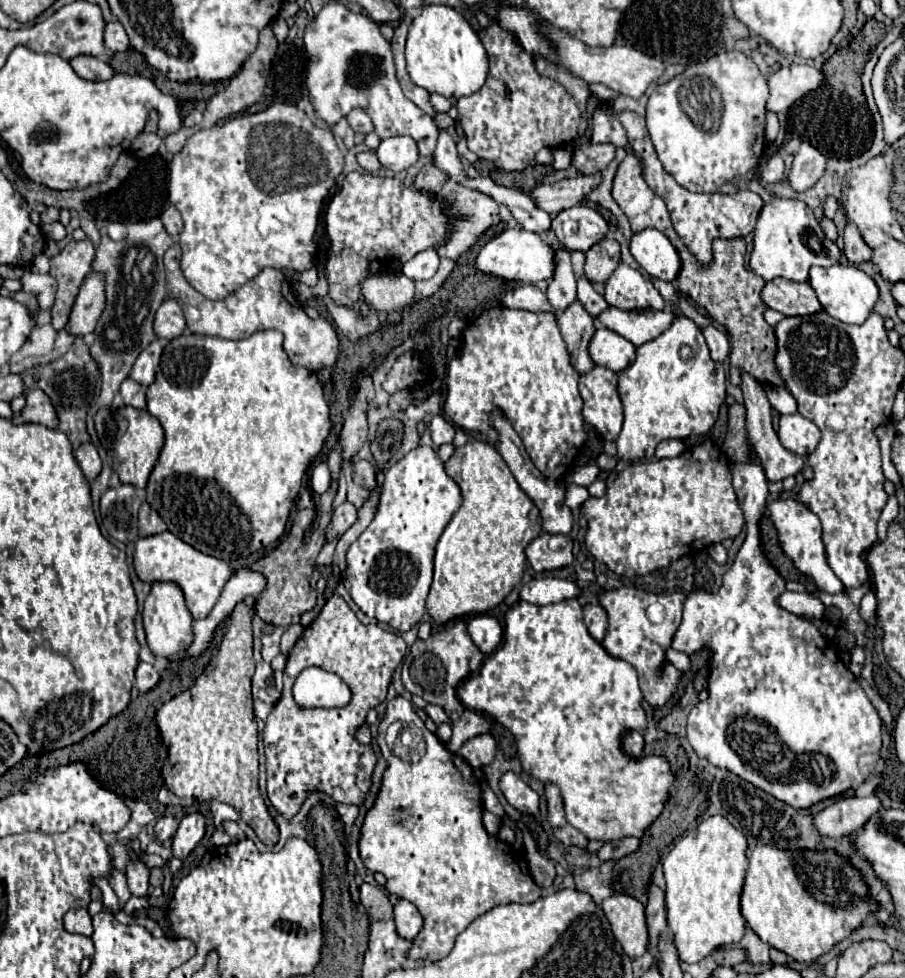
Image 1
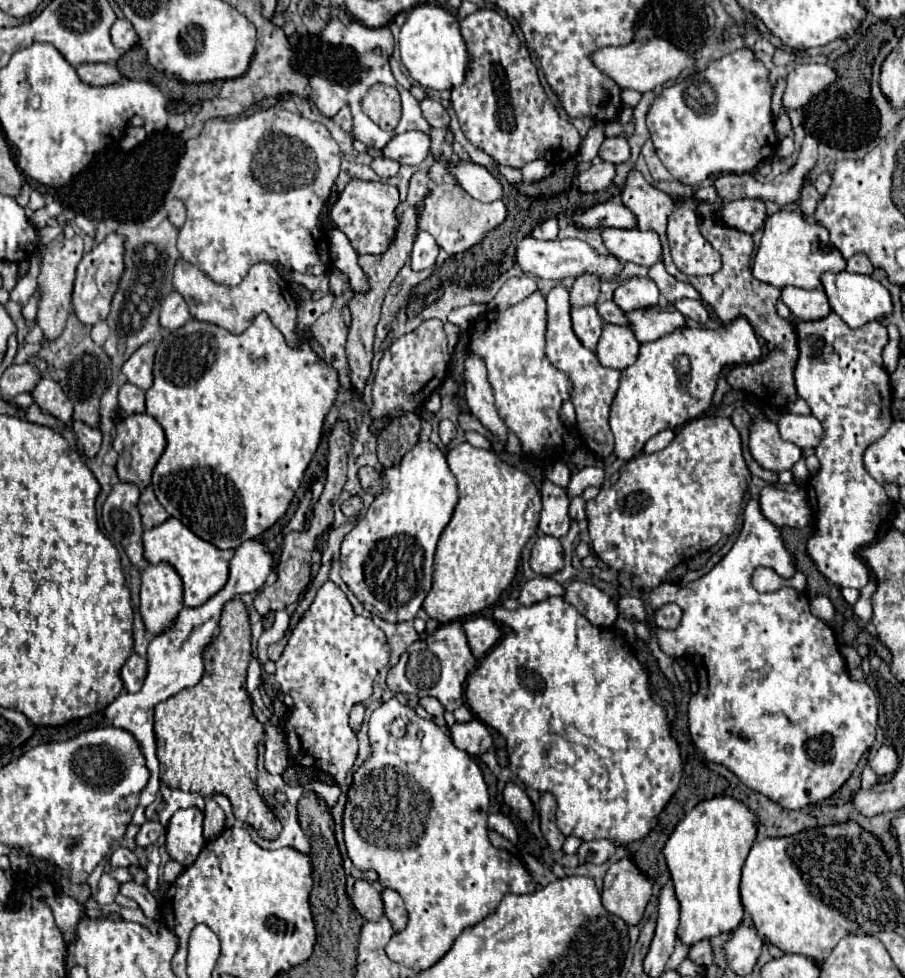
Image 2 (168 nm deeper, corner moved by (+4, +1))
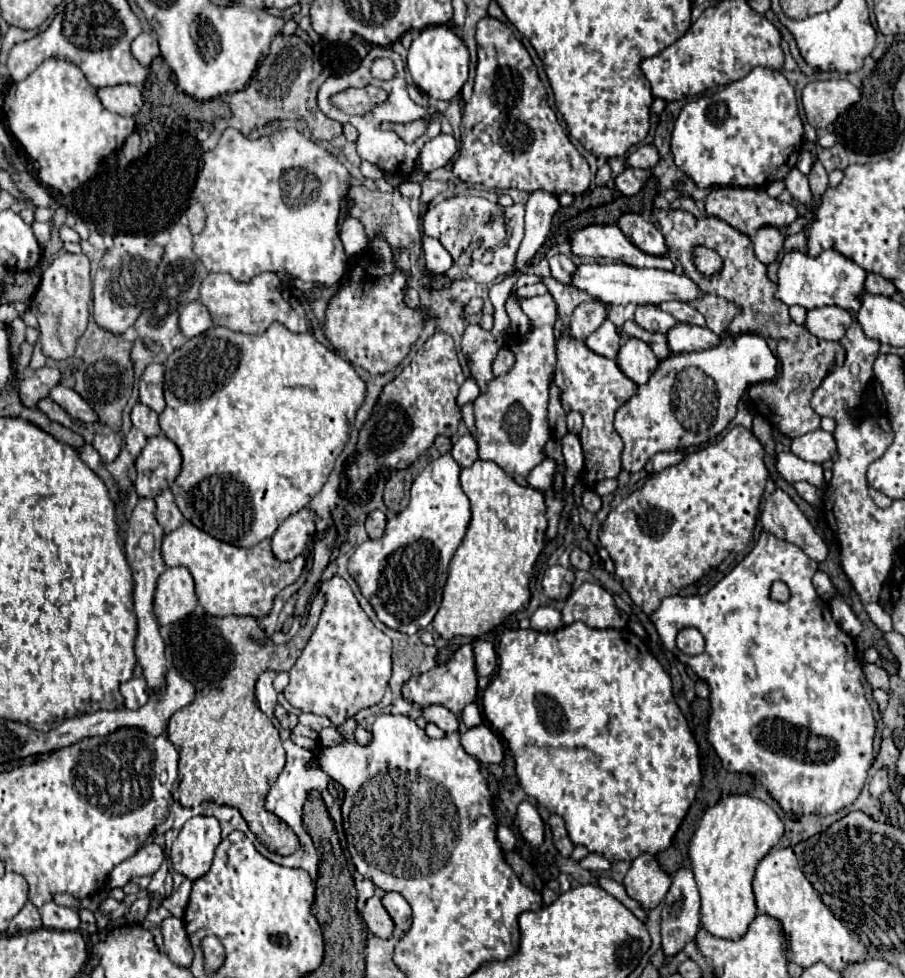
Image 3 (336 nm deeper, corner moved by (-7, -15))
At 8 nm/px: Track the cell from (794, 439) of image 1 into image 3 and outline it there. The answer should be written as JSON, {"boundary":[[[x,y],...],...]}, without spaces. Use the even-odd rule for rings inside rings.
{"boundary":[[[819,428],[819,430],[813,430],[813,432],[793,438],[791,452],[803,460],[823,464],[835,456],[837,446],[835,446],[833,434]]]}

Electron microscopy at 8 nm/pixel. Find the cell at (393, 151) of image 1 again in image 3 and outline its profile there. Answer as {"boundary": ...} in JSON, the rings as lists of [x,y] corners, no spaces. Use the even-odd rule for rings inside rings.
{"boundary":[[[439,134],[425,144],[423,152],[419,154],[417,168],[429,174],[435,168],[445,166],[455,154],[457,154],[457,140],[453,138],[453,134]]]}

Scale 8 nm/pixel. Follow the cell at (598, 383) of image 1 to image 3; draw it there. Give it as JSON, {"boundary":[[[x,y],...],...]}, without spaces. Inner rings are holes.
{"boundary":[[[565,332],[563,338],[557,342],[555,382],[561,390],[563,408],[577,410],[583,416],[583,430],[579,438],[585,454],[585,468],[581,472],[581,482],[587,486],[595,486],[599,480],[617,478],[621,472],[623,440],[613,428],[613,414],[637,392],[637,384],[619,370],[615,360],[591,352],[585,342],[571,338],[569,332]]]}

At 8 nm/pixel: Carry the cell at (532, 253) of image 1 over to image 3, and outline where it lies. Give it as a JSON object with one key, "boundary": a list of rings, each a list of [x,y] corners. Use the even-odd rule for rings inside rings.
{"boundary":[[[611,262],[611,264],[581,264],[577,266],[577,272],[573,276],[573,284],[579,290],[589,292],[591,296],[599,298],[605,304],[659,304],[667,300],[681,300],[691,302],[697,298],[703,298],[705,292],[685,274],[675,274],[669,270],[657,270],[657,268],[635,268],[623,262]]]}

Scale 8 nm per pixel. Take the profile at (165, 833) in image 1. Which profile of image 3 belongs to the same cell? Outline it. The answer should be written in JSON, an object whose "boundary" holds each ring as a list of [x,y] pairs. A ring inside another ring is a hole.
{"boundary":[[[149,842],[113,868],[113,872],[109,874],[109,886],[123,888],[125,882],[129,882],[135,876],[155,874],[161,864],[163,864],[163,848],[155,842]]]}

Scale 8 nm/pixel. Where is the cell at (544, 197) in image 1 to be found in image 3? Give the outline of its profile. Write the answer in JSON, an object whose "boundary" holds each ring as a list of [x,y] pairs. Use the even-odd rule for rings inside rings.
{"boundary":[[[627,168],[623,174],[619,174],[619,176],[615,178],[615,186],[617,186],[617,190],[619,190],[621,194],[633,196],[633,194],[637,194],[637,192],[643,188],[643,184],[647,182],[647,178],[649,178],[649,172],[647,172],[647,170]]]}

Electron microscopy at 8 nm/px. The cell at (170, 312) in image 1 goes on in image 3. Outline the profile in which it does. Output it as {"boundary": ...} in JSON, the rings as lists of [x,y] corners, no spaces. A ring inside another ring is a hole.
{"boundary":[[[199,300],[189,302],[189,304],[183,306],[183,312],[179,316],[179,328],[187,338],[197,336],[197,334],[205,332],[211,326],[213,326],[211,314]]]}

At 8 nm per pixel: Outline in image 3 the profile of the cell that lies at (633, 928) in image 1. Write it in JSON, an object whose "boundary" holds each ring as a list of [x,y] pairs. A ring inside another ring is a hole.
{"boundary":[[[641,854],[633,860],[629,872],[625,874],[623,886],[627,894],[643,904],[645,910],[657,906],[671,886],[671,876],[661,870],[653,854]]]}

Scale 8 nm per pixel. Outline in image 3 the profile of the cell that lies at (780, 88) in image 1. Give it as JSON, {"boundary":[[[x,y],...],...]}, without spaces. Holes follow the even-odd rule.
{"boundary":[[[815,80],[803,88],[807,122],[815,128],[827,128],[859,98],[861,90],[849,80]]]}

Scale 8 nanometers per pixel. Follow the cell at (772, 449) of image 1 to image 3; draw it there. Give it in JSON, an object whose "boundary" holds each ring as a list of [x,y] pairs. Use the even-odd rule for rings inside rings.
{"boundary":[[[783,452],[777,456],[777,468],[779,474],[789,482],[795,484],[799,480],[805,480],[817,488],[825,486],[825,478],[823,478],[823,466],[821,464],[813,464],[813,462],[805,462],[801,458],[797,458],[791,452]]]}

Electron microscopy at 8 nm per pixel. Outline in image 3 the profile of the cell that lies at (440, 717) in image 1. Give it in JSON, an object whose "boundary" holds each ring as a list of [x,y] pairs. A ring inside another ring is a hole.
{"boundary":[[[429,706],[429,708],[425,708],[425,710],[423,710],[423,718],[425,718],[427,722],[437,724],[437,726],[439,726],[441,730],[445,730],[447,734],[459,730],[459,718],[457,718],[451,710],[447,710],[447,708],[443,708],[443,706]]]}

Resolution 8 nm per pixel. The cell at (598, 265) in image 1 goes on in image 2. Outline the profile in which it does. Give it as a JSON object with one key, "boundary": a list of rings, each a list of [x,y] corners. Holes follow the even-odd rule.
{"boundary":[[[582,274],[570,288],[570,304],[572,306],[596,304],[598,294],[600,294],[600,278],[594,274]]]}

